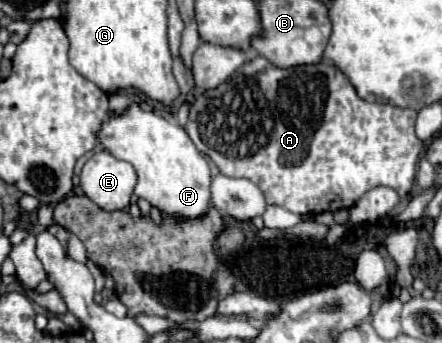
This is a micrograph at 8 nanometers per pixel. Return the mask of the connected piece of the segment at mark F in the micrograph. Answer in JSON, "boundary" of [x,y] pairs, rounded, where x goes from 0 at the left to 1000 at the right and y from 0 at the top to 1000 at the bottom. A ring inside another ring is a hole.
{"boundary":[[[294,303],[281,332],[253,338],[222,385],[226,420],[267,466],[303,484],[312,536],[303,566],[335,583],[348,606],[385,636],[452,636],[475,612],[475,490],[412,367],[385,362],[348,327],[326,327],[312,303]]]}

